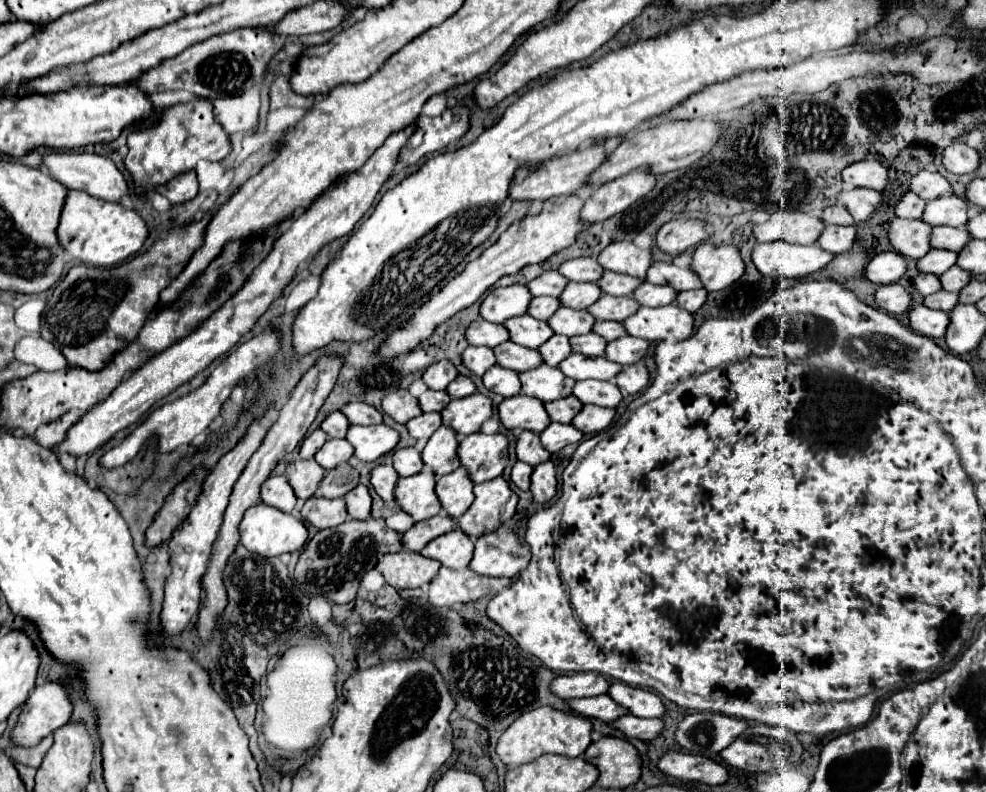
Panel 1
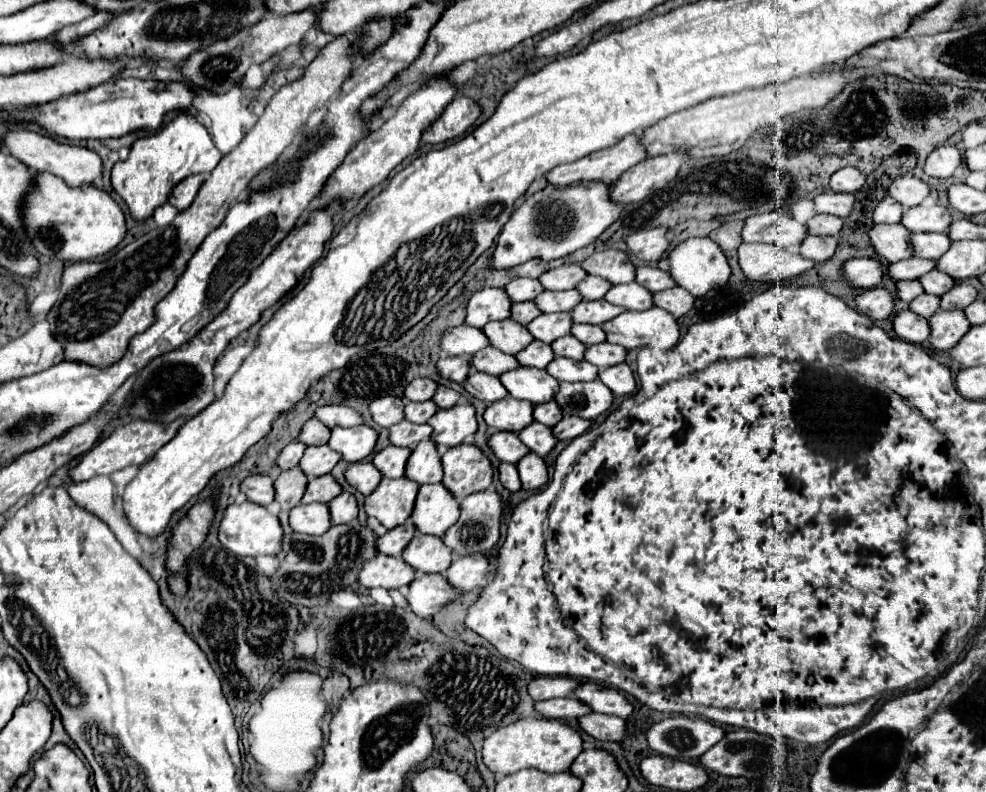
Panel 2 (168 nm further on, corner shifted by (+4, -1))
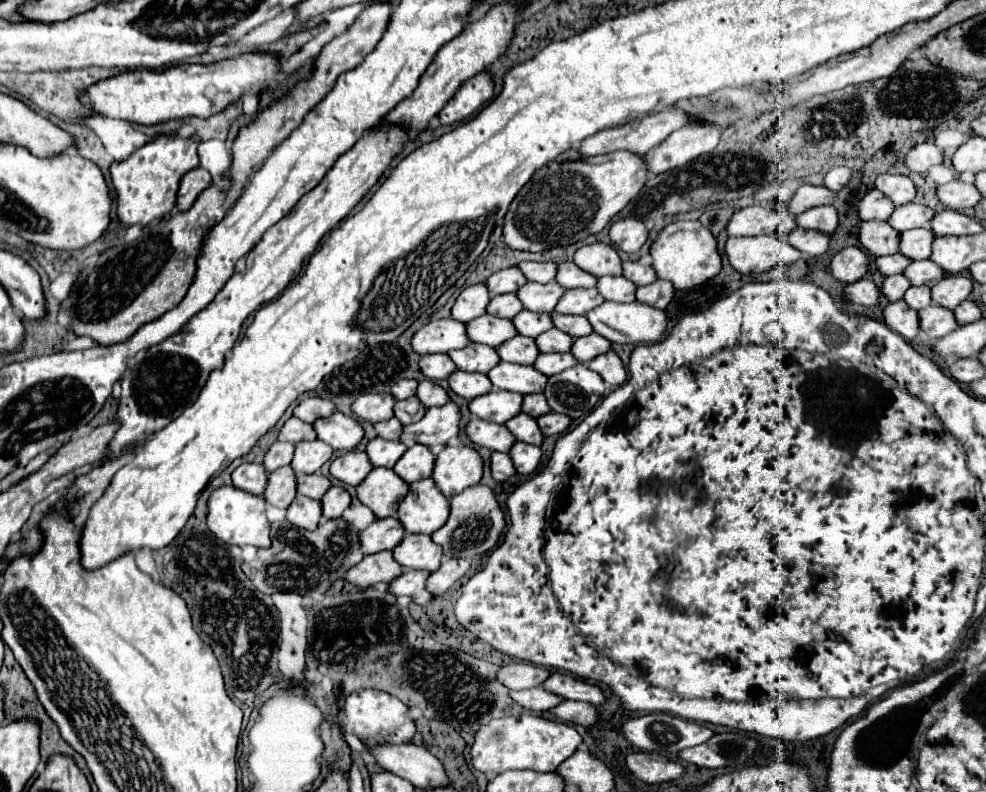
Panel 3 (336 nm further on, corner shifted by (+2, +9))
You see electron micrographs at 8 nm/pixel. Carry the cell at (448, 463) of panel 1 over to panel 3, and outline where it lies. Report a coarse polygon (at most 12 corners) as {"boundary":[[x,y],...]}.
{"boundary":[[414,444],[394,466],[404,482],[430,478],[434,454]]}

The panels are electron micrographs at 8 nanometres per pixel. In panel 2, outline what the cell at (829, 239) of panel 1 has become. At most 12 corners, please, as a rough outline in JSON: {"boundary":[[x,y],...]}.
{"boundary":[[806,236],[800,254],[814,262],[832,258],[840,236]]}

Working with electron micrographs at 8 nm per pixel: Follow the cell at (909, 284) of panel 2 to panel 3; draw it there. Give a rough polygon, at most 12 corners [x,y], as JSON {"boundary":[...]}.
{"boundary":[[902,274],[888,276],[880,292],[888,302],[898,302],[908,288]]}

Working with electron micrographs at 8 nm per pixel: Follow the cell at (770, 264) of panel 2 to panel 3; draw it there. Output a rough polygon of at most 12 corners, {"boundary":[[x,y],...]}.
{"boundary":[[778,236],[728,238],[740,274],[792,264],[802,252]]}

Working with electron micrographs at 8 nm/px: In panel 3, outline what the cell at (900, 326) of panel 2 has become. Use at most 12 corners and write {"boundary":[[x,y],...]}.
{"boundary":[[904,300],[888,304],[882,314],[888,328],[906,340],[920,330],[916,310]]}

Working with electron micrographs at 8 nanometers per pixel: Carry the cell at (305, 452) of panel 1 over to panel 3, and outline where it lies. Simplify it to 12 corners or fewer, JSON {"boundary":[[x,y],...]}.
{"boundary":[[274,442],[264,456],[266,472],[292,462],[294,444]]}

